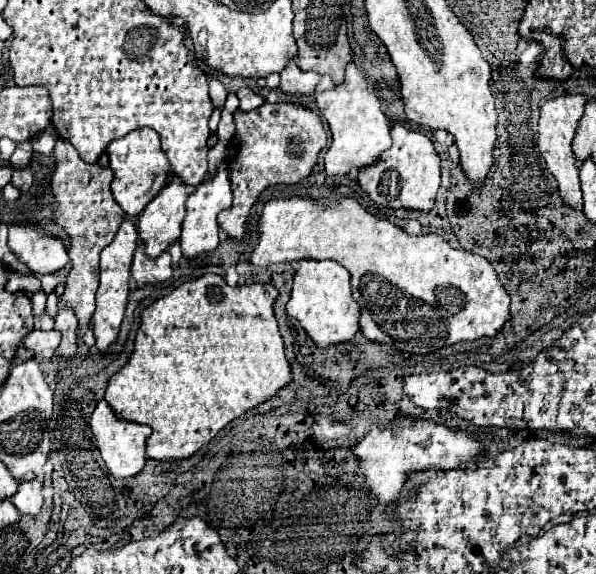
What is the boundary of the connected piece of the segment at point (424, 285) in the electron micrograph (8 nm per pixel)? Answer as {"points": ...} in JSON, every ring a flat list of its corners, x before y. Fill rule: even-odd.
{"points":[[275,198,275,200,271,200,263,206,263,216,259,220,259,244,257,244,255,252,251,254,251,264,267,268,271,264,297,262,297,260,333,260,333,262,339,262,343,268,347,268,351,272,351,278,353,278,353,298,361,304,361,332,365,334,367,340,379,342,379,344,389,344,389,346,393,346,401,352,429,354,429,352,435,352,439,348,445,348,445,346,451,346,451,344,457,344,457,342,465,342,465,340,495,338,503,330,505,322,511,320,509,294,505,292,503,284,499,282,493,266,483,256,477,256,477,254,471,254,471,252,465,252,465,250,455,250,439,234,411,236,405,230,401,230,399,226,391,224,389,220,383,220,383,218,377,218,377,216,369,214,355,198,337,200,333,206,319,206,311,198]]}

